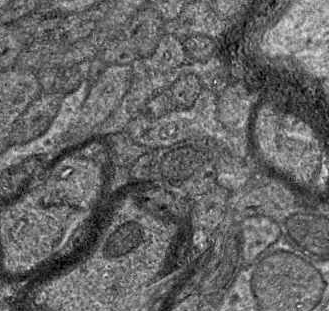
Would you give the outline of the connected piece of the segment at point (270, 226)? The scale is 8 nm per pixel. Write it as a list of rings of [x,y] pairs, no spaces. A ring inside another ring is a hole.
[[[266,216],[247,217],[240,223],[243,266],[251,264],[281,235],[276,222]]]

